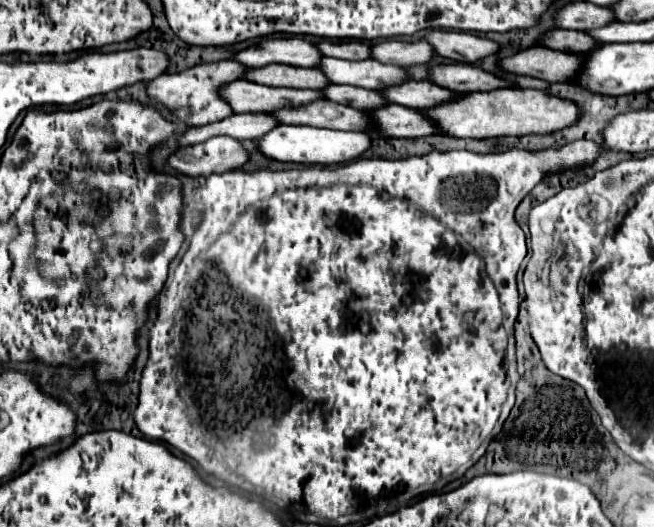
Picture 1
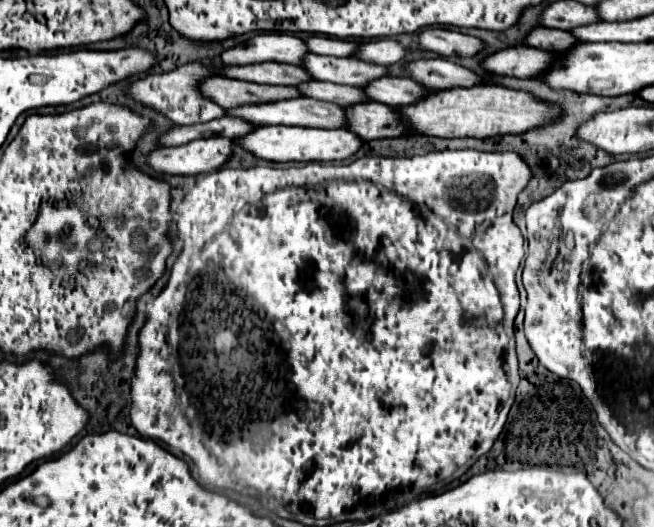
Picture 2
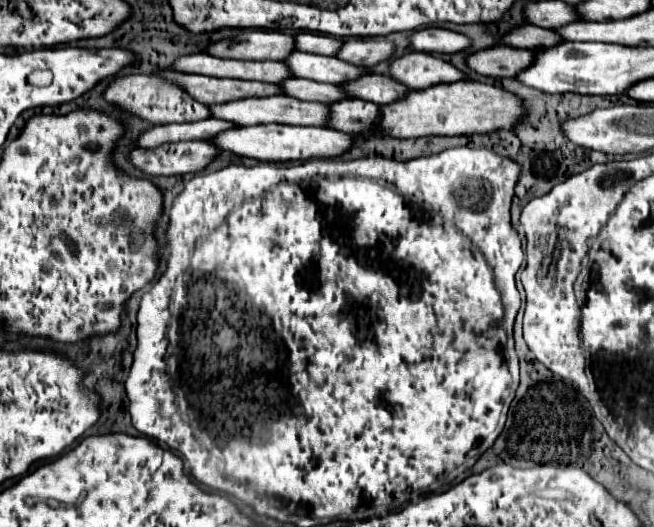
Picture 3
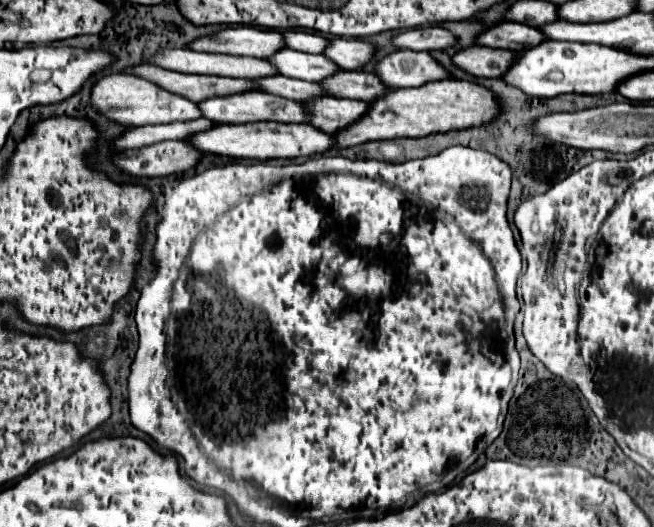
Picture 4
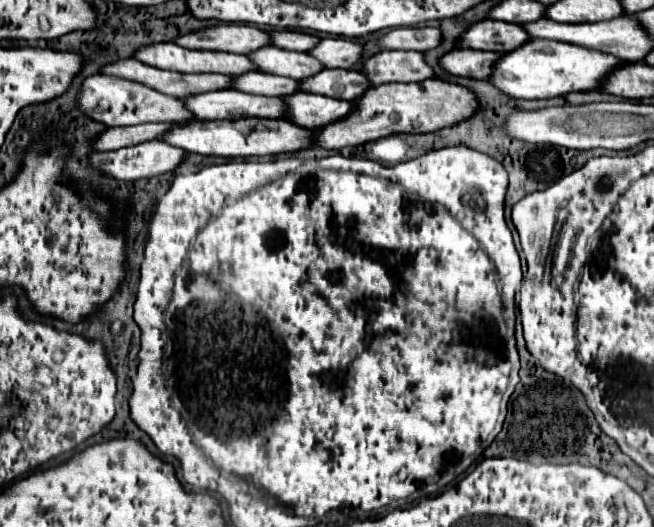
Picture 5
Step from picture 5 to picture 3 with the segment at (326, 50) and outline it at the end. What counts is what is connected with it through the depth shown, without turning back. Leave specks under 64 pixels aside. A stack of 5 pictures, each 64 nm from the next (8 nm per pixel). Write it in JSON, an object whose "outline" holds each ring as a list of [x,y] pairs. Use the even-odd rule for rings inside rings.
{"outline":[[[344,40],[340,50],[336,52],[338,60],[344,60],[348,64],[370,68],[378,64],[380,60],[388,60],[394,52],[394,44],[386,40]]]}

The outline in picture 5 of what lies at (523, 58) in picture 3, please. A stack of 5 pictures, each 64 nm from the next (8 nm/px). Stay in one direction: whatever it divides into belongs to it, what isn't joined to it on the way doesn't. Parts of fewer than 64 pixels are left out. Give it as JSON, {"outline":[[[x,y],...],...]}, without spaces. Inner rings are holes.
{"outline":[[[452,50],[440,56],[440,66],[452,76],[464,76],[474,80],[488,80],[492,66],[500,54],[480,50]]]}

